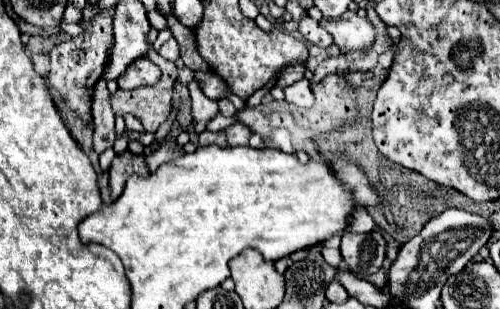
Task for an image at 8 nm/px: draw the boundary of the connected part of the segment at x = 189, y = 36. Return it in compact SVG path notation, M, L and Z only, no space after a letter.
M167 16L167 28L171 30L171 36L179 44L185 66L191 70L205 70L207 64L197 52L197 44L195 44L195 36L193 36L191 28L185 28L183 24L179 24L179 20L175 20L175 16Z

